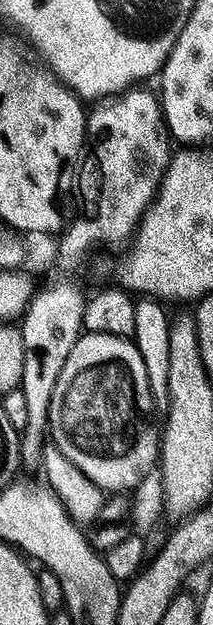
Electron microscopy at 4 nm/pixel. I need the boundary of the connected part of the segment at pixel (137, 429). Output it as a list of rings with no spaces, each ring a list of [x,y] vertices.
[[[90,332],[81,335],[78,342],[74,342],[74,350],[70,350],[70,358],[66,358],[66,366],[62,366],[62,374],[58,374],[58,382],[54,382],[53,396],[49,400],[48,431],[51,441],[56,448],[90,478],[106,494],[128,494],[137,488],[146,476],[157,467],[160,459],[160,437],[161,429],[158,427],[158,416],[152,413],[154,401],[150,394],[150,382],[146,378],[146,362],[142,362],[142,354],[138,354],[135,343],[129,337],[115,336],[109,332]]]

